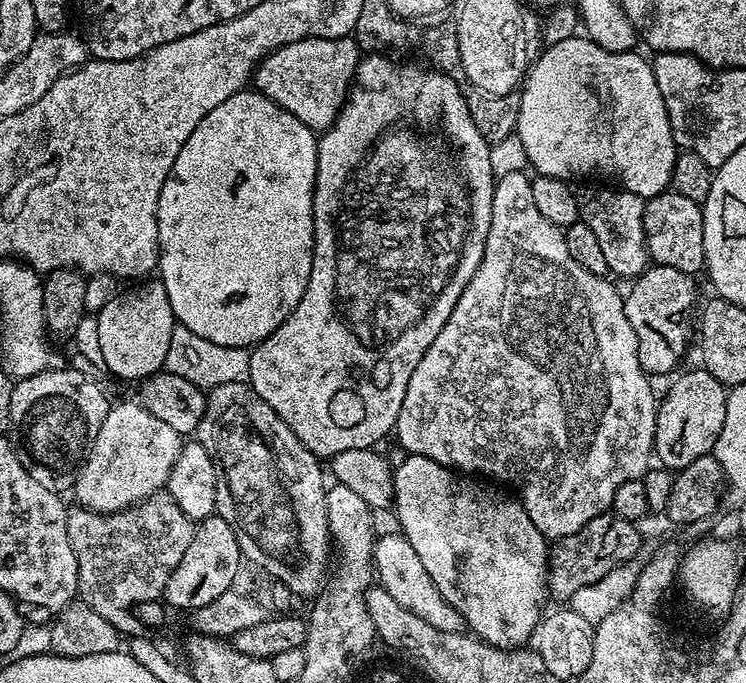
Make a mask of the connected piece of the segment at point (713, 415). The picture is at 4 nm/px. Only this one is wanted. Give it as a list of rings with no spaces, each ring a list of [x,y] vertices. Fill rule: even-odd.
[[[706,371],[682,372],[675,377],[677,380],[669,386],[656,409],[654,456],[663,467],[673,470],[690,466],[690,462],[698,462],[698,458],[715,449],[718,434],[722,434],[722,422],[726,422],[729,394],[729,389]]]

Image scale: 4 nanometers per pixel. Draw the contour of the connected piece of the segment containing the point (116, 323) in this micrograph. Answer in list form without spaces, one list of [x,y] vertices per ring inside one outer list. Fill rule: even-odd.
[[[163,281],[148,283],[140,286],[138,294],[118,294],[96,314],[105,369],[124,380],[140,382],[164,368],[171,335],[176,327],[173,306]]]

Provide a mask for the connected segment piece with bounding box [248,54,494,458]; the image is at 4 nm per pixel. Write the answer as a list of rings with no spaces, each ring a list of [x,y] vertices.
[[[384,54],[365,55],[357,69],[356,78],[349,91],[343,111],[319,137],[318,166],[312,217],[314,218],[314,246],[312,247],[312,269],[306,294],[294,306],[294,310],[265,340],[250,351],[250,374],[248,384],[298,434],[298,438],[317,458],[333,458],[346,450],[358,450],[376,446],[384,435],[391,433],[402,410],[402,398],[406,398],[406,386],[410,386],[410,374],[414,366],[422,362],[422,354],[438,336],[438,330],[446,326],[446,318],[454,310],[462,290],[474,278],[474,270],[482,262],[486,250],[486,234],[490,230],[492,213],[492,189],[494,177],[489,160],[489,141],[476,124],[469,101],[460,93],[461,85],[443,72],[420,64],[395,64]]]

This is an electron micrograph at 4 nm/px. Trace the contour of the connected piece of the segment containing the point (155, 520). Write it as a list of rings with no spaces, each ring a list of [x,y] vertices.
[[[165,492],[162,496],[148,501],[144,507],[137,508],[135,512],[124,513],[122,516],[109,517],[101,512],[76,512],[68,508],[68,533],[70,534],[70,546],[74,550],[74,558],[78,562],[78,596],[85,604],[89,604],[106,622],[110,622],[121,633],[129,637],[145,635],[142,622],[134,615],[138,602],[147,600],[160,600],[164,594],[166,582],[170,582],[170,574],[182,562],[182,554],[196,533],[196,524],[186,514],[182,514],[182,506],[174,502],[170,493]]]

